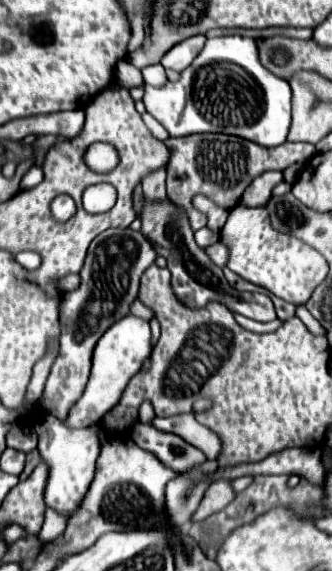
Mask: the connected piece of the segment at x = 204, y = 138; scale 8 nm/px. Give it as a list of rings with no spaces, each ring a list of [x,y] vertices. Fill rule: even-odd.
[[[192,134],[184,138],[168,138],[166,146],[170,148],[170,160],[166,166],[166,192],[172,202],[188,210],[192,230],[200,230],[206,224],[206,214],[198,212],[192,204],[196,194],[204,194],[220,208],[232,210],[248,184],[268,170],[284,170],[290,164],[304,164],[316,154],[314,144],[306,142],[284,142],[274,148],[264,148],[256,142],[228,136],[228,134]]]

